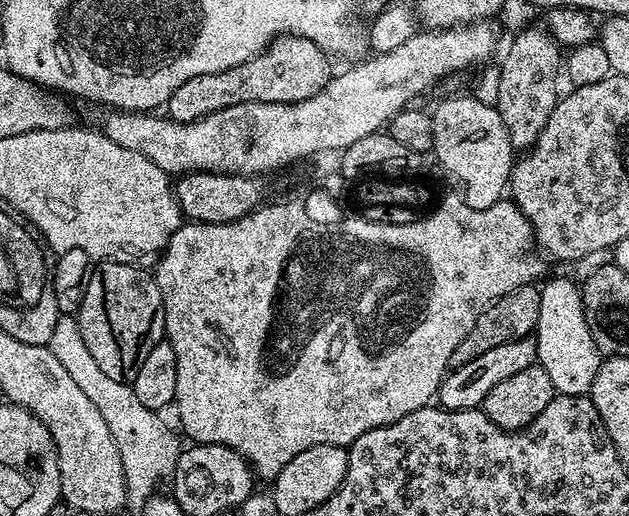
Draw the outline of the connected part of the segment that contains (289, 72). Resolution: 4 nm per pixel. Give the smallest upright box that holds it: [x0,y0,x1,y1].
[166,35,334,123]

